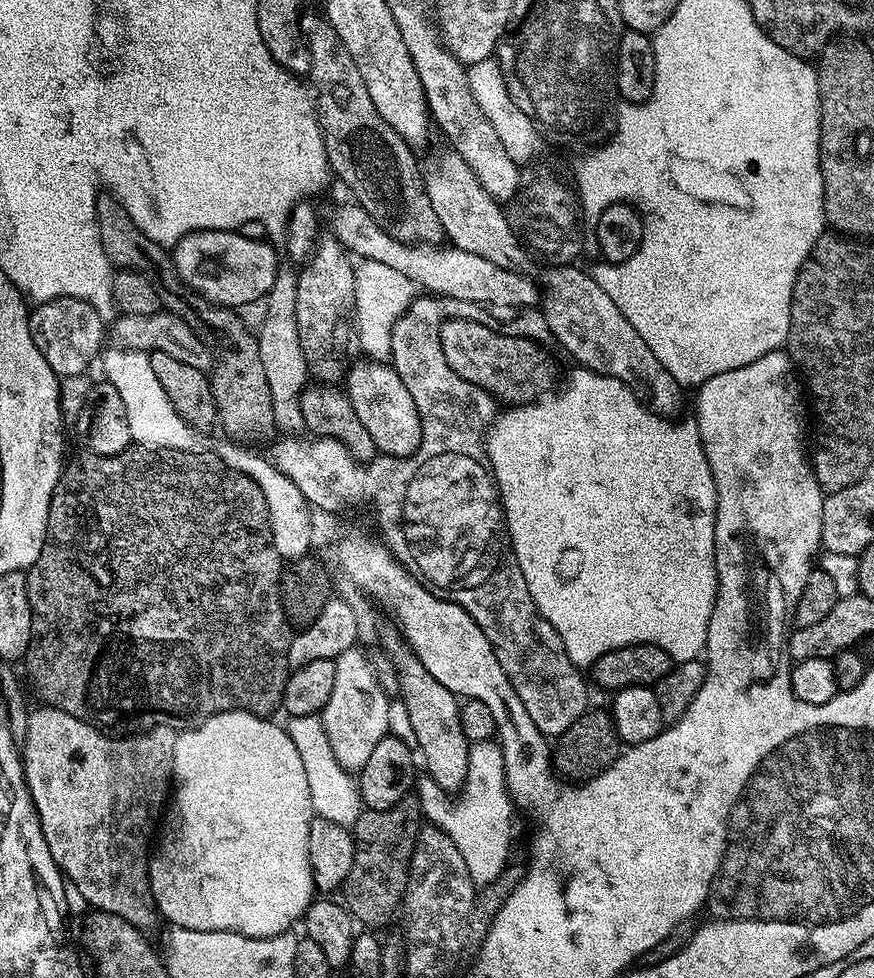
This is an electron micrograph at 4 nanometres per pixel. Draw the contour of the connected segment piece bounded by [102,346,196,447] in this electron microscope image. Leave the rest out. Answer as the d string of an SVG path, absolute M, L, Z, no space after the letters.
M109 347L103 353L104 372L107 383L118 390L123 404L126 406L126 422L130 422L130 434L137 445L145 441L149 444L175 445L188 447L193 442L193 432L189 424L181 418L174 402L166 398L166 390L162 390L154 369L150 367L150 355L147 352L135 352L129 348Z

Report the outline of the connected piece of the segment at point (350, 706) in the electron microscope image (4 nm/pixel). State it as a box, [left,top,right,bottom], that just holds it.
[318,646,389,774]

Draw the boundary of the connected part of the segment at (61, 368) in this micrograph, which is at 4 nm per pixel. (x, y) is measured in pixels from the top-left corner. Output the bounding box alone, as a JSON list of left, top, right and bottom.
[28,297,105,376]

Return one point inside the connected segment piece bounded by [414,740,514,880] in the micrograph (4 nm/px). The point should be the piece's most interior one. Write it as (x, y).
(478, 824)

